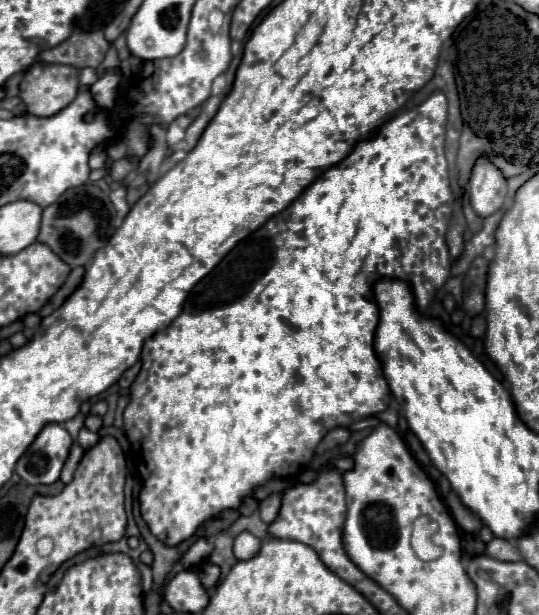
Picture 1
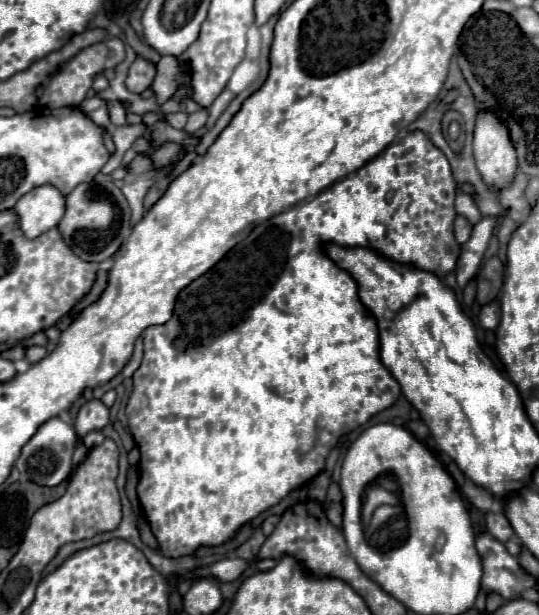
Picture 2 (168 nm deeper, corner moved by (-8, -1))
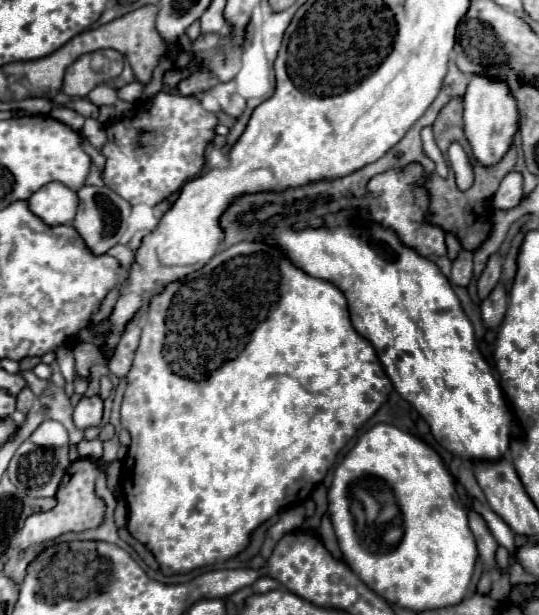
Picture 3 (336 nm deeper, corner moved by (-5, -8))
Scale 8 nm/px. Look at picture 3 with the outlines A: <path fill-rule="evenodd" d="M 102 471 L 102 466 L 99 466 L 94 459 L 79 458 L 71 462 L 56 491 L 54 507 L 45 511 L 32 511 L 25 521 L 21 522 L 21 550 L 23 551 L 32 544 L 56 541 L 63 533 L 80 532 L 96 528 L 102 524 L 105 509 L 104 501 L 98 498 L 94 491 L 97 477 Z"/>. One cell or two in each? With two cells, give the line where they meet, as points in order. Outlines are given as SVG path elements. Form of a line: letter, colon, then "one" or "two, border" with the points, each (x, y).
A: one

